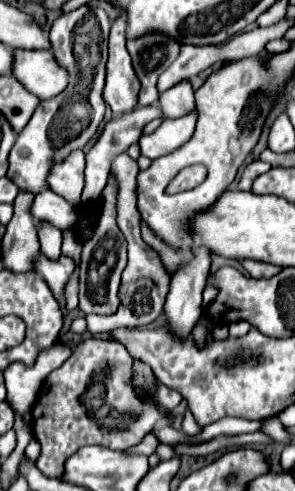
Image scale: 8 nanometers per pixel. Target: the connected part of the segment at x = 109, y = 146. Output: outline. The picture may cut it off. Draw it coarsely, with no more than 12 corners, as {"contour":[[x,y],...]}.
{"contour":[[158,105],[112,117],[86,153],[82,201],[98,201],[110,163],[162,117]]}

